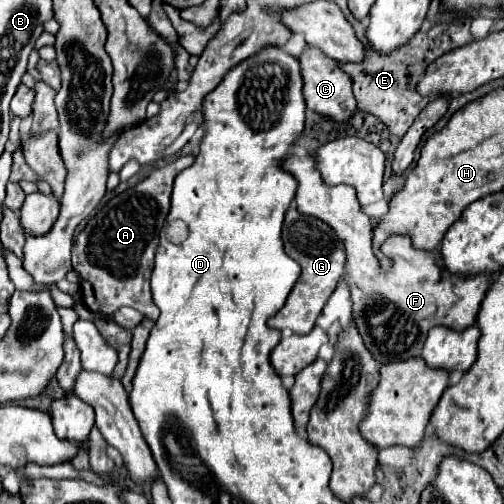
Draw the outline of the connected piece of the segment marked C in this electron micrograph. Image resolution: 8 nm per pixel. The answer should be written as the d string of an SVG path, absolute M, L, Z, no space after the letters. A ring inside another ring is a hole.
M307 51L307 55L299 55L299 63L303 67L303 93L307 107L323 117L327 117L333 123L345 123L353 117L355 113L355 97L351 91L351 79L343 69L339 67L337 61L331 61L325 53L319 51Z

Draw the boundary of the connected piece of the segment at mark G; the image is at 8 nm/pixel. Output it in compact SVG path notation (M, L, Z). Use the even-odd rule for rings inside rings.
M291 205L285 215L283 243L285 243L285 253L301 265L301 277L297 279L293 291L289 293L283 309L275 317L271 317L269 325L279 331L289 329L291 333L307 335L315 327L315 319L323 311L323 305L327 303L327 299L331 297L339 279L345 273L345 261L347 261L345 247L339 241L337 233L327 223L323 223L317 217L301 215L295 209L295 205Z

